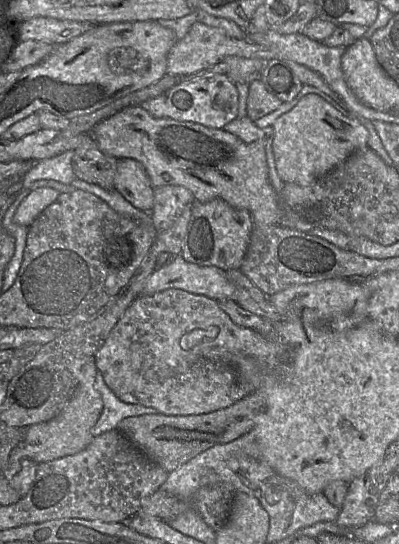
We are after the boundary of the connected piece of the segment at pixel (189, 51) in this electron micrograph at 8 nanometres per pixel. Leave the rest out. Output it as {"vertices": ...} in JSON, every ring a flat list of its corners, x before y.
{"vertices":[[196,21,184,38,177,40,167,55,166,73,179,77,187,77,205,71,217,62,229,56,262,59,267,62,278,58,278,54,269,47,254,43,250,40,237,39,226,35,220,28,205,25]]}

